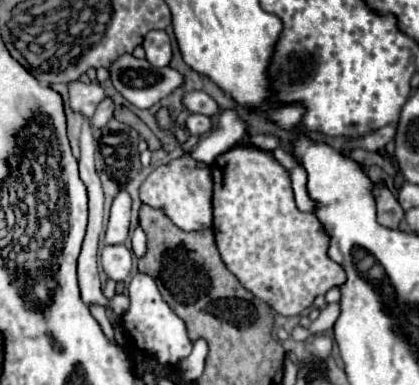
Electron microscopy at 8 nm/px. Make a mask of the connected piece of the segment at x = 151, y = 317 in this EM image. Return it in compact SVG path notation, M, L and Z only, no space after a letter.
M137 274L131 280L127 294L131 304L123 314L123 328L127 338L135 344L135 348L141 350L145 356L153 358L155 362L169 366L177 366L183 358L187 358L191 354L191 340L187 336L185 322L161 298L161 292L153 278L147 274Z

